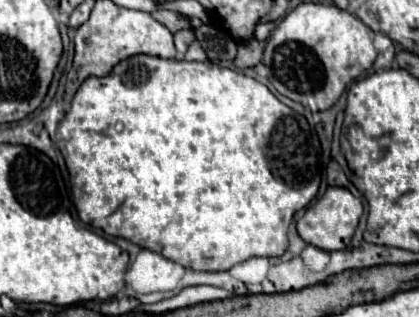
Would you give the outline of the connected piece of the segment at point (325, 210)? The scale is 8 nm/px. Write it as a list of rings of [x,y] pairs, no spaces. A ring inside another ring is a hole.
[[[328,187],[324,197],[316,201],[316,205],[308,207],[306,213],[298,219],[296,227],[298,227],[298,235],[322,249],[322,251],[338,251],[338,249],[346,249],[356,227],[358,227],[358,221],[360,221],[360,215],[362,215],[364,207],[362,207],[362,201],[358,197],[354,197],[348,189],[342,189],[342,187]]]

